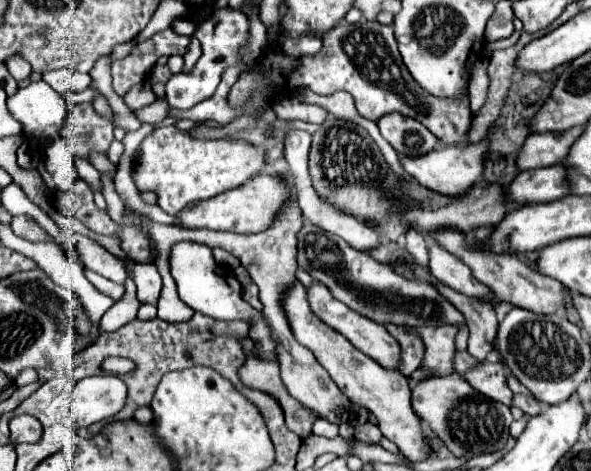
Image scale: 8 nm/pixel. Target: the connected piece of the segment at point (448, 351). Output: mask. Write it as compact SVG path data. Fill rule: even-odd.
M424 326L424 328L410 328L414 334L418 334L424 342L424 360L420 364L422 370L430 372L432 376L444 376L454 372L455 338L460 327Z

